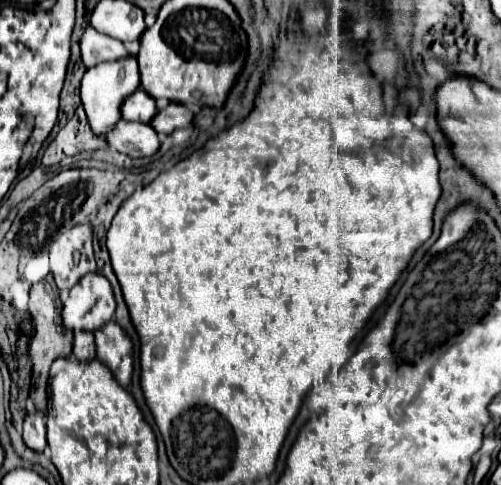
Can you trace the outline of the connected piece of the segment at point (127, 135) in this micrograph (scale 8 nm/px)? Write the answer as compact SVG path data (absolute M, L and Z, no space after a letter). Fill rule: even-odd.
M121 121L107 135L107 143L129 157L151 157L159 151L161 141L157 131L145 123Z

